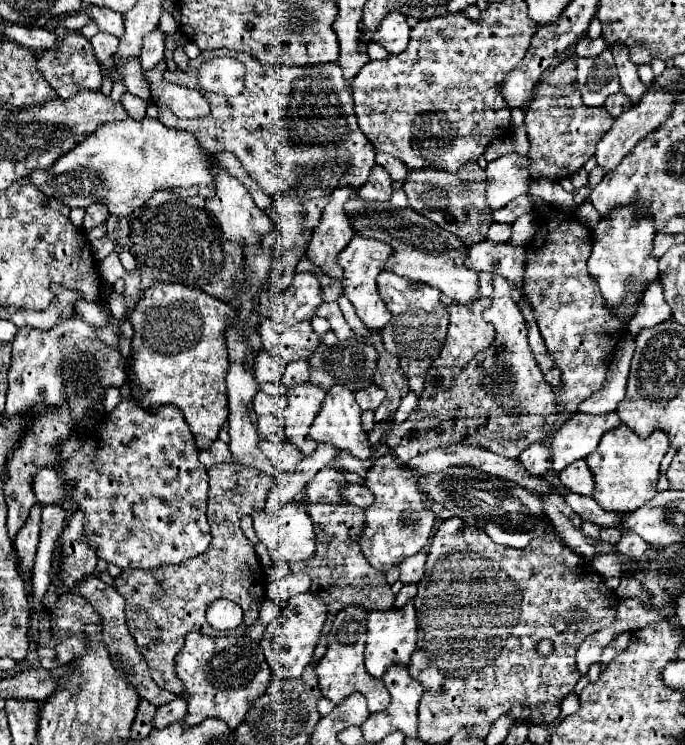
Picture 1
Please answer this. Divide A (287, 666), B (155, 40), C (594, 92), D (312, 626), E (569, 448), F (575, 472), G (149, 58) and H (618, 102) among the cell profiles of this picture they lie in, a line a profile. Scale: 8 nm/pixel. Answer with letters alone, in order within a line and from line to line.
A D
B G
C
E
F
H

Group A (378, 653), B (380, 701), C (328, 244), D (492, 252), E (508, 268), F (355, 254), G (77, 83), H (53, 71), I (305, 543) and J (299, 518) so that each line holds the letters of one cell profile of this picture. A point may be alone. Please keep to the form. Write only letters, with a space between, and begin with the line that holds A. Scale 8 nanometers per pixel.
A
B
C
D E
F
G H
I J

